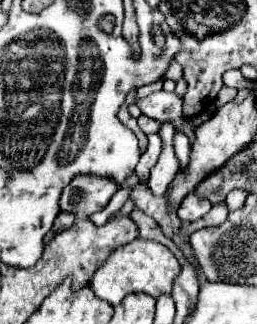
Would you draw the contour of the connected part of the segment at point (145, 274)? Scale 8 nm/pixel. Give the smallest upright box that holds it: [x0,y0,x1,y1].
[91,238,181,306]

